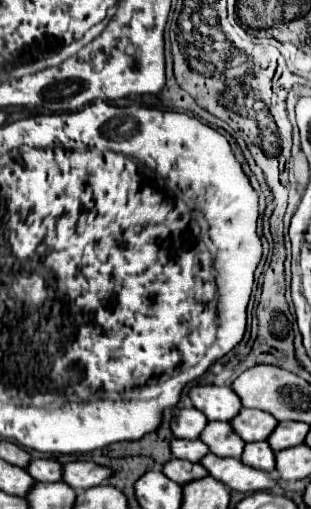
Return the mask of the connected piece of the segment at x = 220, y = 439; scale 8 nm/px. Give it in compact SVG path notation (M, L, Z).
M209 422L201 432L199 440L205 442L215 456L229 458L241 458L241 450L245 446L241 438L233 434L233 428L229 428L229 422Z

